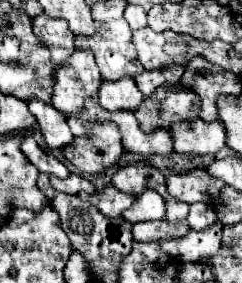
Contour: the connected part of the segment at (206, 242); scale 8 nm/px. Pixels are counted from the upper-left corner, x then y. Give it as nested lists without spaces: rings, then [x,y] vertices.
[[[214,222],[212,226],[204,230],[190,230],[184,238],[178,240],[164,240],[160,242],[162,248],[176,258],[178,262],[196,262],[208,256],[214,256],[220,250],[220,234],[222,234],[224,224]]]

